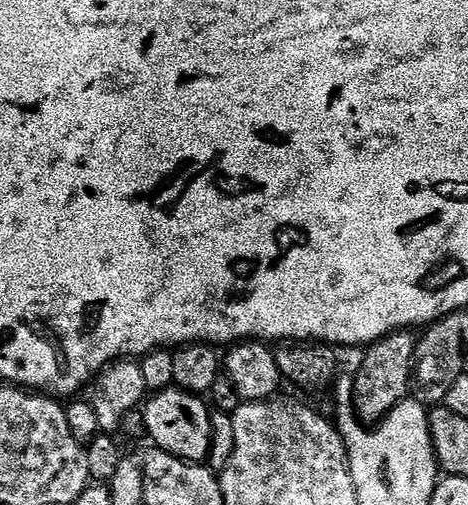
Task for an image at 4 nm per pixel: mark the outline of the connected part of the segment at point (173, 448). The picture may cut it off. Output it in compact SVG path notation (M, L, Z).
M177 386L155 391L141 409L146 423L146 435L150 440L154 439L153 447L187 462L205 461L209 457L212 440L211 409L206 408L202 400L205 399L201 395L186 392Z

